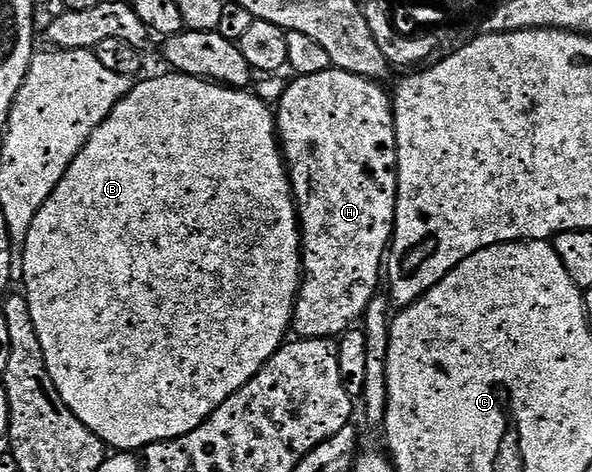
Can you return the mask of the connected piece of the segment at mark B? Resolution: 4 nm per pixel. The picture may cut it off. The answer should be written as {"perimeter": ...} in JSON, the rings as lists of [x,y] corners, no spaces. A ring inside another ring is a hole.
{"perimeter":[[[167,72],[159,78],[146,78],[143,82],[135,81],[134,87],[123,93],[121,100],[112,108],[112,112],[96,128],[96,132],[84,144],[84,148],[72,160],[68,172],[56,184],[52,196],[36,212],[36,220],[32,220],[32,228],[28,228],[28,236],[20,250],[20,278],[26,285],[24,297],[28,304],[28,312],[32,314],[32,328],[36,330],[36,340],[40,342],[42,359],[46,365],[48,376],[60,396],[60,400],[70,411],[77,416],[80,424],[98,437],[101,442],[114,452],[142,452],[147,446],[157,442],[173,442],[179,438],[185,438],[192,431],[202,426],[201,422],[211,413],[217,411],[218,406],[231,398],[244,384],[248,384],[258,373],[260,368],[276,353],[287,341],[286,336],[292,326],[294,315],[294,299],[298,296],[298,288],[302,280],[302,236],[298,224],[298,208],[294,205],[294,192],[290,189],[290,175],[286,173],[286,164],[282,161],[282,152],[278,145],[278,132],[276,129],[276,114],[257,98],[245,89],[229,89],[223,85],[215,85],[211,81],[203,81],[201,78],[192,78],[188,75],[177,72]]]}

